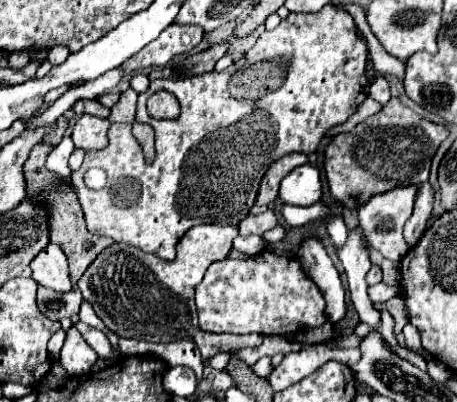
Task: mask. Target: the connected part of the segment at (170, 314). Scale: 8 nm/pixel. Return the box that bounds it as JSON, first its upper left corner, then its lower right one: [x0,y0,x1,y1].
[76,225,262,360]

